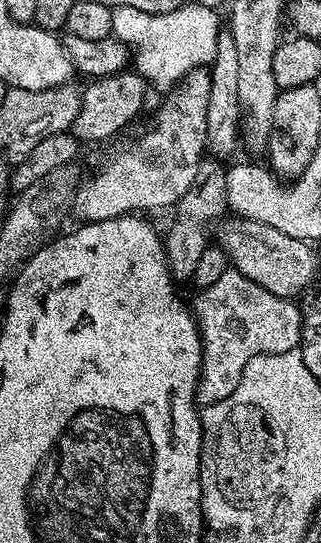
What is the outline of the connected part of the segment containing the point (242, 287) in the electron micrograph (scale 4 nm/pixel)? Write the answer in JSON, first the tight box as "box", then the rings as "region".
{"box":[194,268,302,407],"region":[[[229,268],[224,271],[214,284],[201,289],[196,295],[196,306],[194,305],[194,313],[196,316],[196,324],[200,328],[200,343],[202,344],[202,364],[200,365],[200,376],[196,379],[196,400],[201,407],[209,406],[210,404],[218,404],[218,400],[226,400],[226,396],[230,396],[230,392],[234,392],[234,388],[238,388],[238,384],[244,375],[246,364],[250,364],[250,360],[254,360],[254,356],[259,354],[277,354],[278,352],[290,352],[297,349],[300,344],[300,327],[302,325],[302,310],[301,307],[296,307],[296,302],[291,297],[283,298],[275,295],[274,292],[267,291],[266,288],[260,287],[254,280],[247,279],[242,276],[242,272],[235,268]]]}

